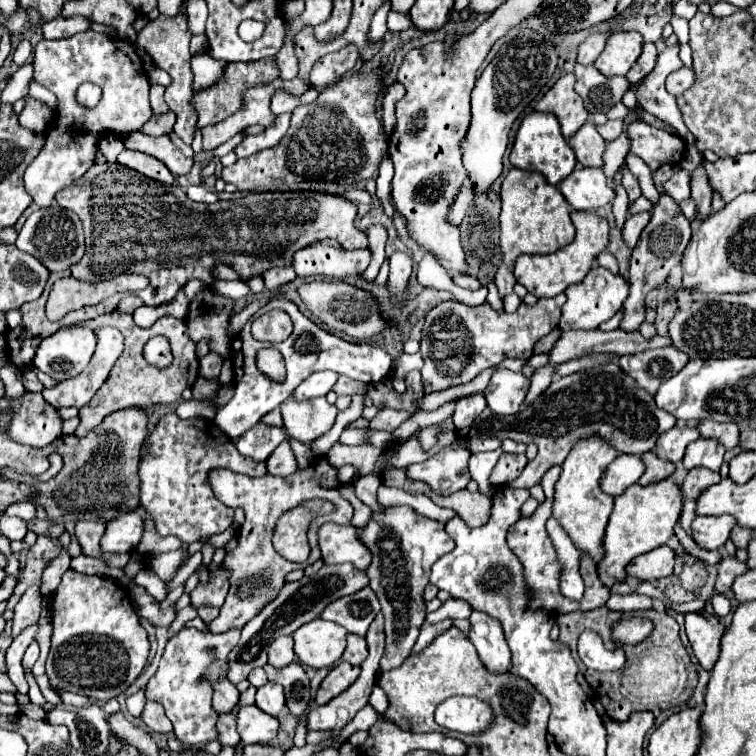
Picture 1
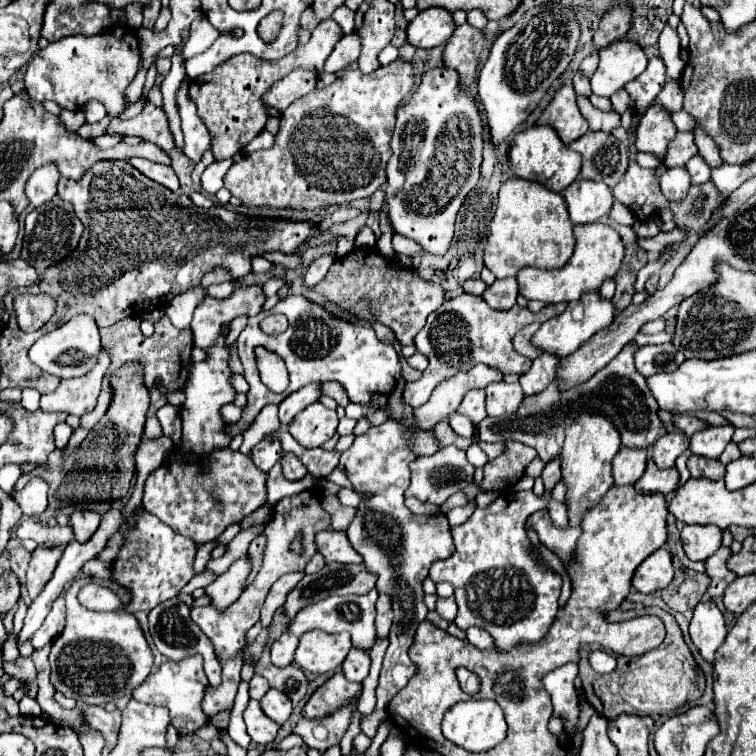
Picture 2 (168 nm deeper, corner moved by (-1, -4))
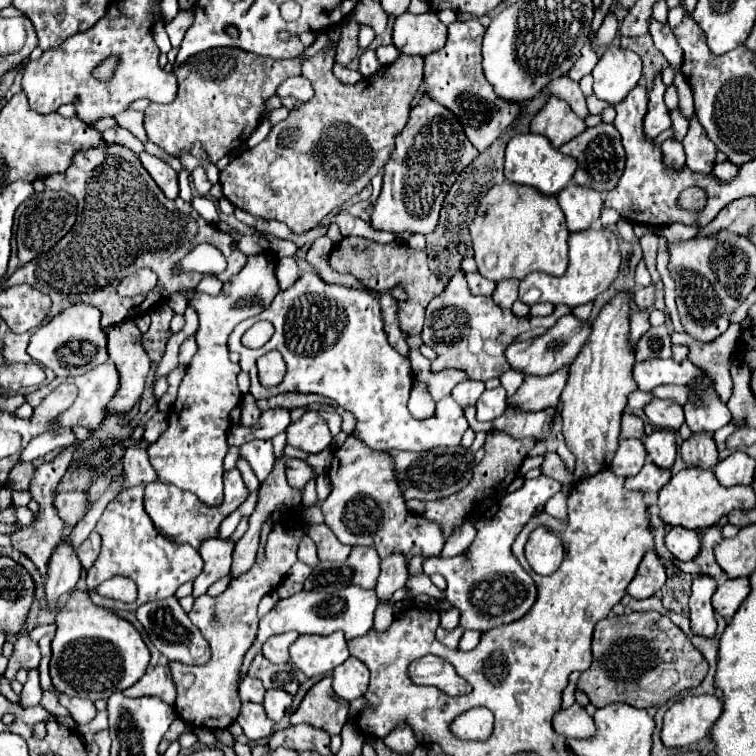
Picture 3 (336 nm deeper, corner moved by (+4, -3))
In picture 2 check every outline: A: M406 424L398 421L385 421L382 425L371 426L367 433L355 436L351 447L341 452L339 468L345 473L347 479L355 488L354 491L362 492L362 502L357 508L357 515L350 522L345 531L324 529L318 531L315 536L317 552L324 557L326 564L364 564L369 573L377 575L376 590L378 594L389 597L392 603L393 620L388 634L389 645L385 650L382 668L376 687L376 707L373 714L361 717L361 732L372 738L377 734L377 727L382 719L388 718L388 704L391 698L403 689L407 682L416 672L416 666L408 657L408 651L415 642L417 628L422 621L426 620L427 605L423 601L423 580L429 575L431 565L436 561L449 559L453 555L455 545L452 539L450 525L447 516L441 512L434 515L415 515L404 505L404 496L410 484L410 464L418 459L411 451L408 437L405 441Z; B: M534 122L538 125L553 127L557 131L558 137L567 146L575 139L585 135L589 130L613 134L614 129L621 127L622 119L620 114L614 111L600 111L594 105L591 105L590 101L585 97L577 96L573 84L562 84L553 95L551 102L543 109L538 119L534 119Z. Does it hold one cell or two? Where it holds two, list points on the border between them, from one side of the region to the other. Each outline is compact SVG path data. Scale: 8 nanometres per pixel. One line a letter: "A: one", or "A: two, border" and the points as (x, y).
A: two, border (345, 531), (345, 536), (349, 543), (364, 563)
B: two, border (578, 96), (577, 106), (590, 129)

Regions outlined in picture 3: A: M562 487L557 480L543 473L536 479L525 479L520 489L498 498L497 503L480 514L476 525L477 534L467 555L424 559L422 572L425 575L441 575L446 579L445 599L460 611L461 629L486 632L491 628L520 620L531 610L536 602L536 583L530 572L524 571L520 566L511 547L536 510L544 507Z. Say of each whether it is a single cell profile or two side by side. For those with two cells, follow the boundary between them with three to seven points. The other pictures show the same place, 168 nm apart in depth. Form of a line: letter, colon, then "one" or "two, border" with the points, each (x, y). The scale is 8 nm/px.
A: one

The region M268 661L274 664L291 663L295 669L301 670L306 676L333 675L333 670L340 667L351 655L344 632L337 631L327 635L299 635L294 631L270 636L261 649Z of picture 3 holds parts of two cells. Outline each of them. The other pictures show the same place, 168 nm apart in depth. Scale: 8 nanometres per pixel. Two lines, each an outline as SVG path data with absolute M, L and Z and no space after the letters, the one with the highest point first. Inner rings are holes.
M288 631L284 634L270 636L261 649L268 661L274 664L284 664L290 662L290 645L299 638L299 634L294 631Z
M337 631L327 635L299 635L299 638L290 645L290 663L295 669L301 670L306 676L333 675L333 670L340 667L351 655L344 632Z

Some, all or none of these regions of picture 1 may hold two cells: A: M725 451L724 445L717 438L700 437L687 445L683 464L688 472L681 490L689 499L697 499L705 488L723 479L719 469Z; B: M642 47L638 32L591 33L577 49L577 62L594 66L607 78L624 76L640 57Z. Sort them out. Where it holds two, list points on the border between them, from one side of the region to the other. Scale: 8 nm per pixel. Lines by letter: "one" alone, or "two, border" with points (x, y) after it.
A: two, border (687, 470), (696, 466), (704, 466), (718, 472)
B: two, border (609, 34), (603, 48), (594, 59), (593, 65)

